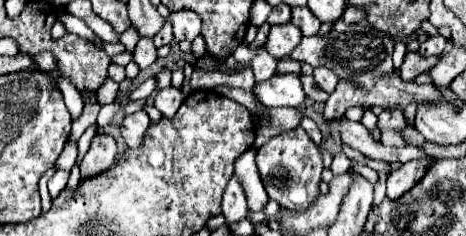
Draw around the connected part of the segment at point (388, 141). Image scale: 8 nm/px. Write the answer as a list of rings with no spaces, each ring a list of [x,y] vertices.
[[[381,130],[381,143],[390,147],[405,147],[407,143],[395,130]]]

